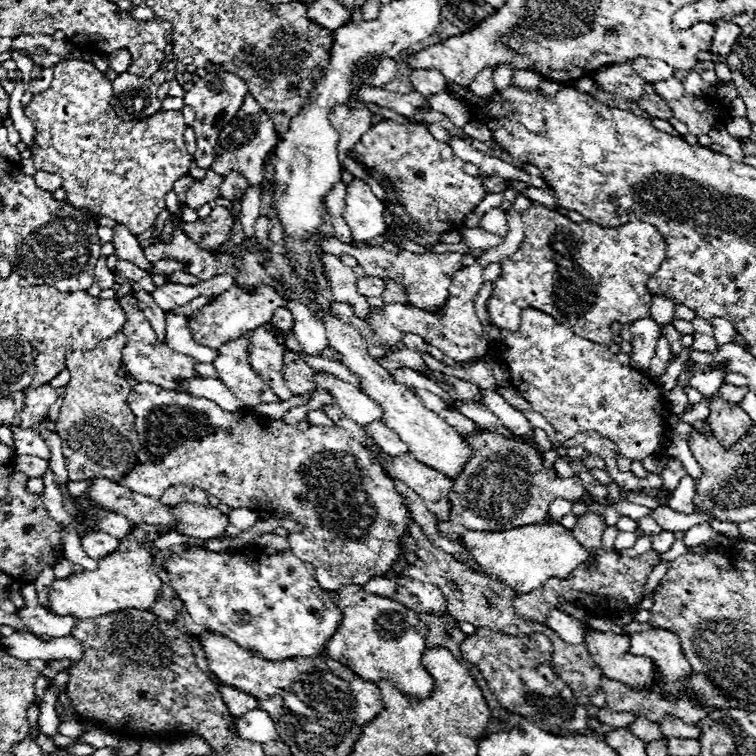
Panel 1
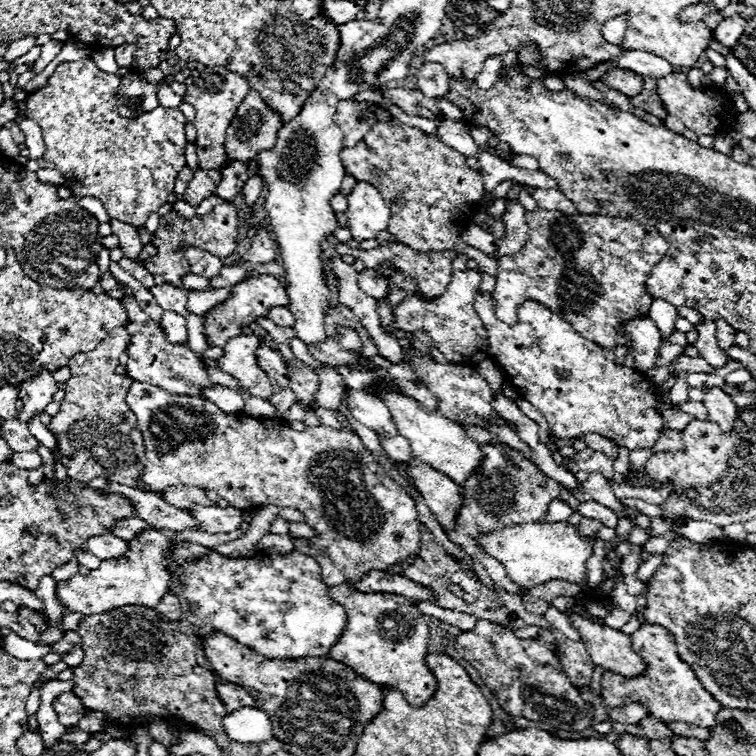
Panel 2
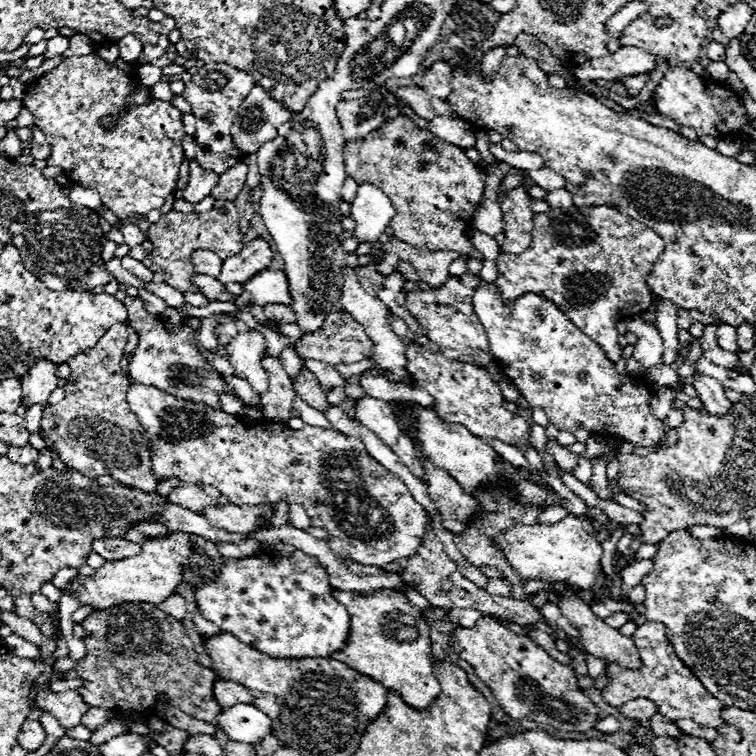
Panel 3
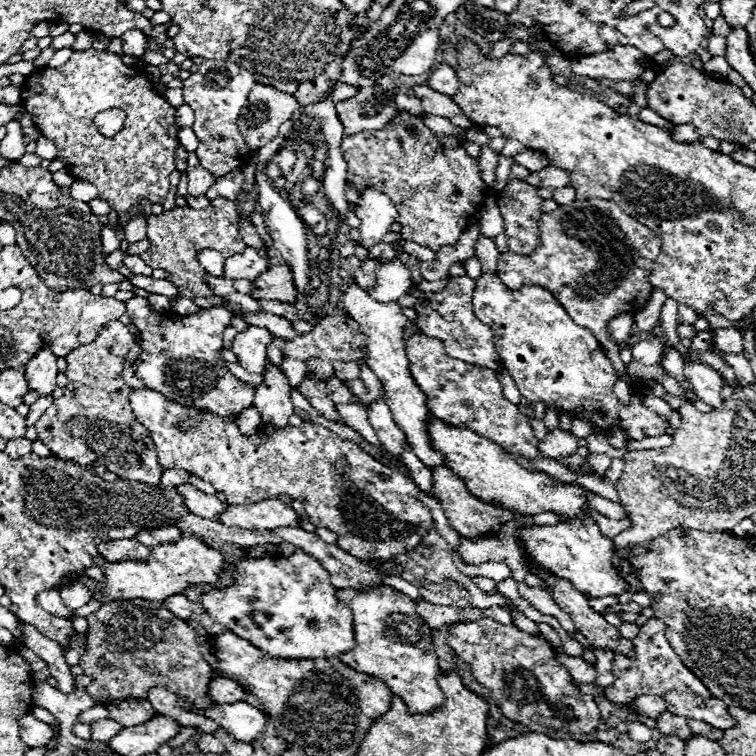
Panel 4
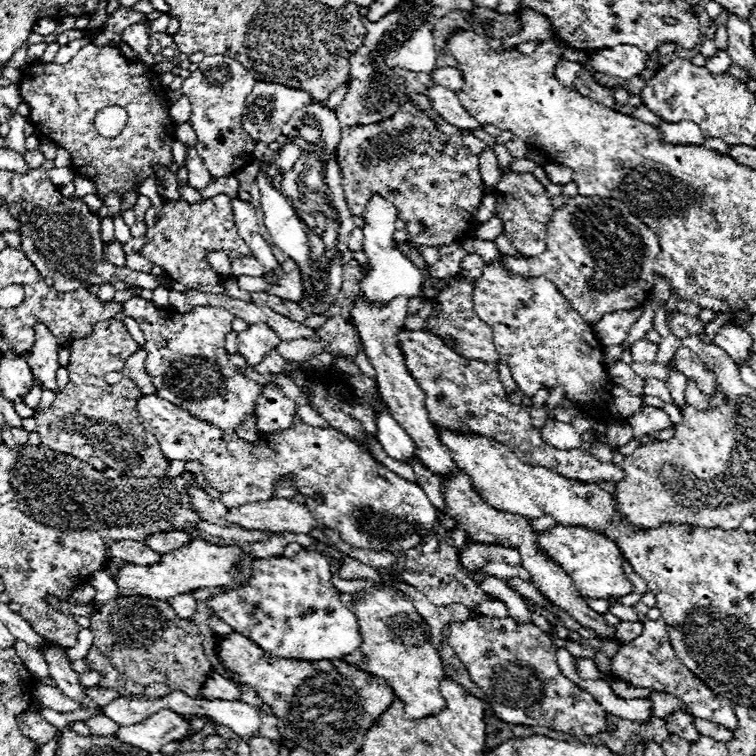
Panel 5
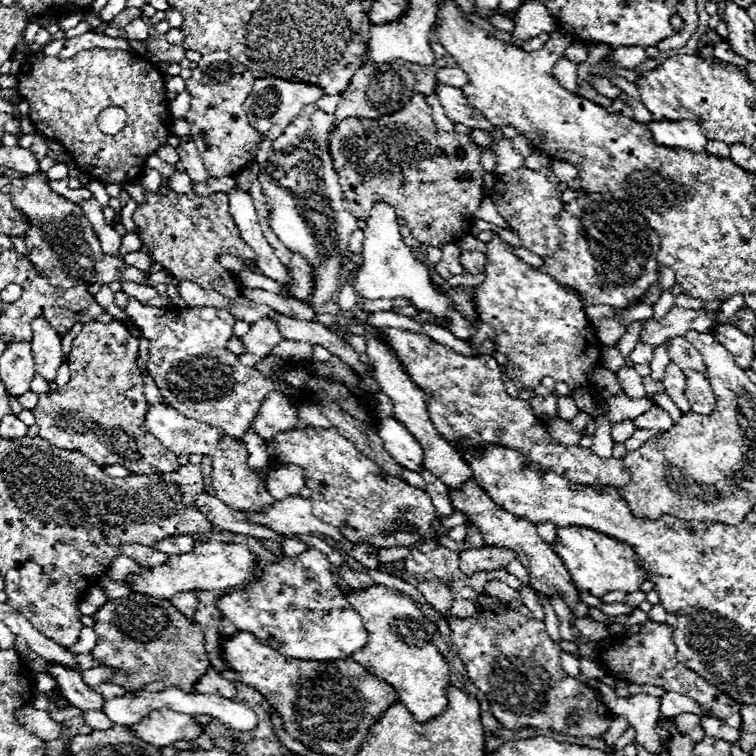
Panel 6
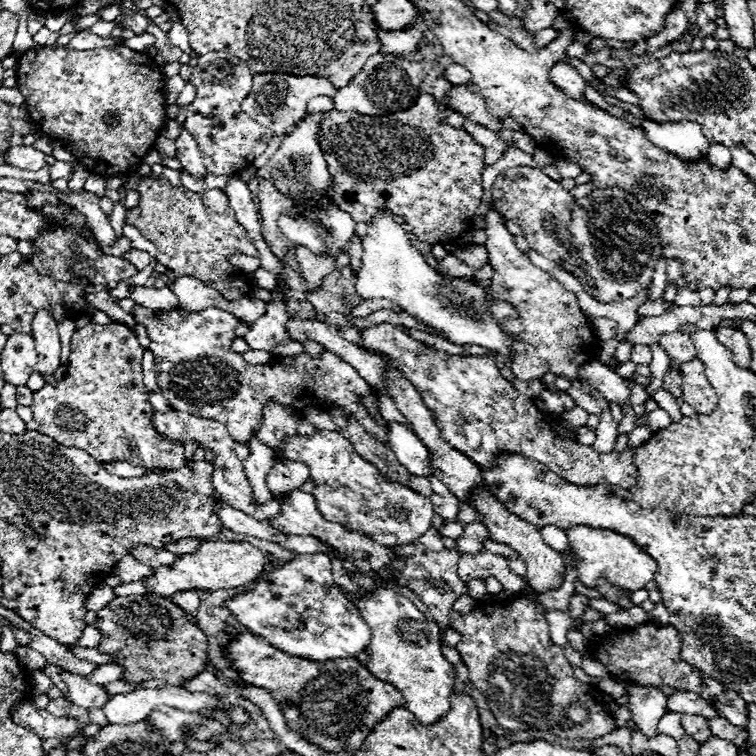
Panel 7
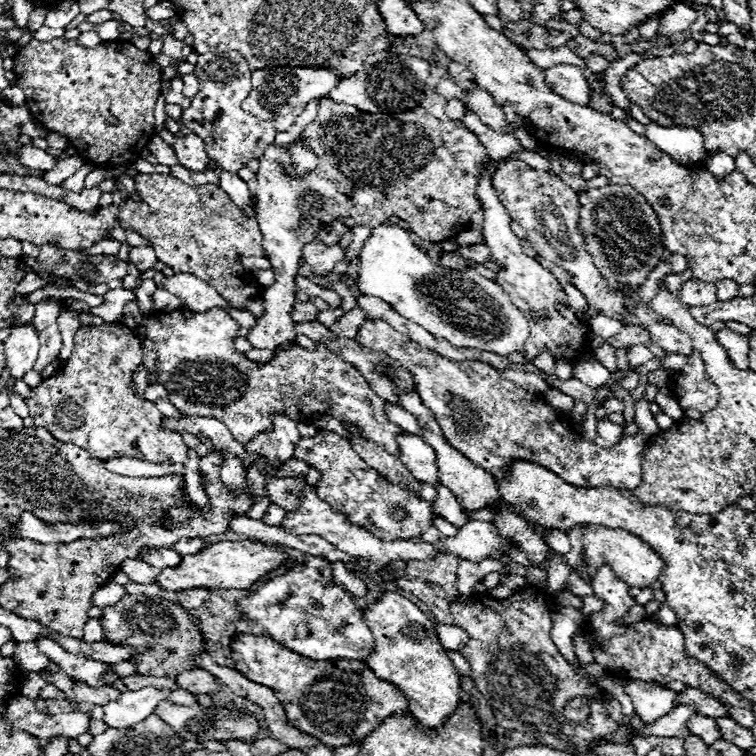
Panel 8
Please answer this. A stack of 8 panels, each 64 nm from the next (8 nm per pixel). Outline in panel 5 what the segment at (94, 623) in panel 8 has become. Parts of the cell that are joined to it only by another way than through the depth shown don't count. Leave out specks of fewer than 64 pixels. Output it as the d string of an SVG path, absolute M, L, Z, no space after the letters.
M82 628L82 630L78 632L78 642L76 642L76 646L66 648L68 660L70 660L70 662L74 662L74 660L84 658L84 656L88 654L90 646L92 646L92 632L90 632L88 628Z

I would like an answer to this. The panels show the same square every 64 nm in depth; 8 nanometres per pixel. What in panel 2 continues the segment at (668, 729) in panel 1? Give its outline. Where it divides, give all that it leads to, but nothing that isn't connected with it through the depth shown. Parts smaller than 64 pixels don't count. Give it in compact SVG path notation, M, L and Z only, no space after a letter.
M670 722L666 724L674 734L678 736L688 736L688 738L698 738L698 740L706 740L708 738L708 730L704 728L696 728L694 724L684 724L684 722Z

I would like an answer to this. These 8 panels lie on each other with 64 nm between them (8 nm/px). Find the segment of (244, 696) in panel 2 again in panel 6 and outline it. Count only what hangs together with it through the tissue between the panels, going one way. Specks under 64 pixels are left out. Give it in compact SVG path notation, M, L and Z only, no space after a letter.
M210 668L194 686L196 692L200 694L220 694L224 698L234 698L236 696L236 688L234 684L230 684L228 680L224 680L214 668Z

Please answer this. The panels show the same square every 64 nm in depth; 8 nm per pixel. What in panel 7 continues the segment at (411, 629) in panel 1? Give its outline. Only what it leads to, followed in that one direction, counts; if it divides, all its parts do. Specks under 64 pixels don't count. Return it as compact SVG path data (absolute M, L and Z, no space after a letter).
M378 586L374 592L366 596L356 598L354 604L358 606L358 612L372 630L370 646L362 654L358 654L356 660L362 666L366 666L376 678L394 684L400 690L406 708L418 718L418 722L422 724L438 722L438 718L442 718L446 710L450 710L450 694L454 692L454 666L440 652L440 632L436 622L426 620L426 616L406 596L382 586Z

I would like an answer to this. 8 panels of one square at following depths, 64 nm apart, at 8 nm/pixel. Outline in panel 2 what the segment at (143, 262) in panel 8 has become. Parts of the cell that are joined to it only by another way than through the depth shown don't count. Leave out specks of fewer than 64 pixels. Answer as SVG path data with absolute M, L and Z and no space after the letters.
M122 258L118 264L120 264L120 268L122 268L122 270L126 270L128 274L132 274L138 282L142 282L142 286L144 286L144 288L154 286L154 276L152 276L152 274L150 274L142 264L136 264L136 262L128 260L128 258Z

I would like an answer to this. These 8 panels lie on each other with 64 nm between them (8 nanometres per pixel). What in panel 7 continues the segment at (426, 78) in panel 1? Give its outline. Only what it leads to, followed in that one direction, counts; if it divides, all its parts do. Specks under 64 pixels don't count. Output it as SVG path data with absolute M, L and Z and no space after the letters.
M450 64L446 70L444 70L444 74L442 74L450 84L454 84L454 86L464 86L464 84L468 84L470 82L470 72L466 72L462 66L458 66L458 64Z

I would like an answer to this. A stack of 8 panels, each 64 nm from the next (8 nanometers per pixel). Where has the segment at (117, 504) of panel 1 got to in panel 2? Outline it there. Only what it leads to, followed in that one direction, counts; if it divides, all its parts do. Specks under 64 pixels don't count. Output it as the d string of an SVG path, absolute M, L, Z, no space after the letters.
M108 482L108 486L102 490L104 494L122 494L132 502L136 518L148 522L154 528L166 528L166 530L192 530L196 526L194 518L180 508L174 508L166 504L158 494L148 494L134 490L130 486Z

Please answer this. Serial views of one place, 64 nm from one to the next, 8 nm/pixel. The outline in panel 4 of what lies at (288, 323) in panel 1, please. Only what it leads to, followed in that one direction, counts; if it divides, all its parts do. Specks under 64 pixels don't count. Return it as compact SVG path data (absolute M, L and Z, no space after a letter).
M260 300L260 306L270 312L270 314L278 314L280 318L286 318L290 322L300 320L298 310L292 304L284 304L284 302L276 302L276 300Z

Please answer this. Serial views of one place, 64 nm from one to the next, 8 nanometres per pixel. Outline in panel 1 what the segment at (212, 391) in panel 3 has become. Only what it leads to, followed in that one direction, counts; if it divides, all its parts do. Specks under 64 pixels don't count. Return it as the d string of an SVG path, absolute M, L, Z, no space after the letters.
M124 296L120 298L120 306L122 310L126 310L126 326L122 328L122 334L126 336L126 346L124 346L124 356L122 356L122 364L126 368L126 372L136 380L136 382L150 382L150 384L158 384L166 390L178 390L176 380L180 378L194 378L198 376L192 368L192 364L196 362L190 356L178 354L168 346L158 346L156 334L150 326L150 322L146 320L144 312L136 306L136 298L134 296Z

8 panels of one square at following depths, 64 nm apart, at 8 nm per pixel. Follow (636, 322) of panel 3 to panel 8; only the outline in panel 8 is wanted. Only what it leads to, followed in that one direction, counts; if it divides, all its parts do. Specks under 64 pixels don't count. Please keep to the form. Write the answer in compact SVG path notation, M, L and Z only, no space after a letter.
M638 344L638 346L632 346L632 348L628 348L628 362L630 362L630 366L642 366L642 364L646 364L648 360L652 360L654 356L652 356L652 352L650 352L650 348L648 346L644 346L644 344Z

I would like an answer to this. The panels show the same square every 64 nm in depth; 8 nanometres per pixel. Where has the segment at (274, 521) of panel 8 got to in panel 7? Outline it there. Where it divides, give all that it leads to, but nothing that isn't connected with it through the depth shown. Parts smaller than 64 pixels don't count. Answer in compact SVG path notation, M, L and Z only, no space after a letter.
M168 410L168 412L154 412L152 426L162 438L168 438L168 440L174 440L174 442L180 442L180 444L188 444L192 440L192 442L198 442L200 448L214 452L212 484L214 484L214 490L220 494L222 502L226 502L228 506L234 506L236 510L242 510L242 512L250 514L252 518L258 518L258 520L268 520L268 518L274 518L278 514L280 502L276 498L272 498L264 504L256 504L252 500L252 486L250 486L250 482L246 478L246 472L244 472L244 460L248 458L248 446L240 444L240 442L234 442L230 438L228 430L220 422L196 418L196 416L190 416L186 412Z

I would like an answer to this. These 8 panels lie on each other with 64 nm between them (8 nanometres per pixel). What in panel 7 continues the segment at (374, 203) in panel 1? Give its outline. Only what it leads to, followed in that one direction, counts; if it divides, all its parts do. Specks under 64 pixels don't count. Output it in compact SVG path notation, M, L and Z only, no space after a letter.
M378 212L370 222L368 234L362 240L364 254L362 266L356 272L356 292L364 300L372 298L388 298L402 306L410 316L420 322L444 332L452 344L474 344L484 346L504 356L510 354L512 338L502 332L500 322L504 318L514 318L516 310L506 304L486 304L488 288L484 284L476 284L464 278L448 278L438 274L410 244L408 236L394 222L390 212Z

